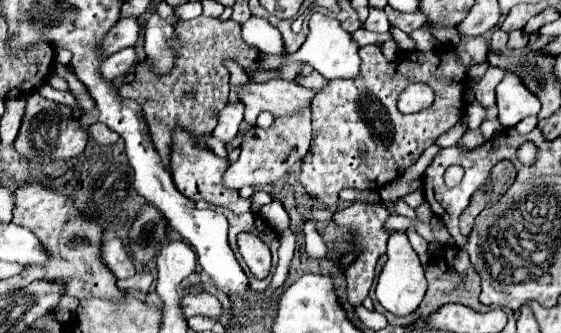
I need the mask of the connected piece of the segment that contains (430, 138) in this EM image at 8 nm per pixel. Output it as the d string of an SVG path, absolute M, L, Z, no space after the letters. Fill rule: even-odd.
M461 36L457 46L435 48L431 52L399 52L395 60L387 60L379 46L369 44L361 50L361 72L353 80L333 80L321 88L313 100L313 144L301 164L299 182L309 192L315 194L319 204L331 206L339 200L339 192L345 188L355 190L381 190L385 184L399 178L441 134L453 128L465 114L463 92L467 88L467 70L487 58L487 40L483 36ZM413 82L425 82L435 90L435 102L415 114L401 114L397 110L399 94Z

